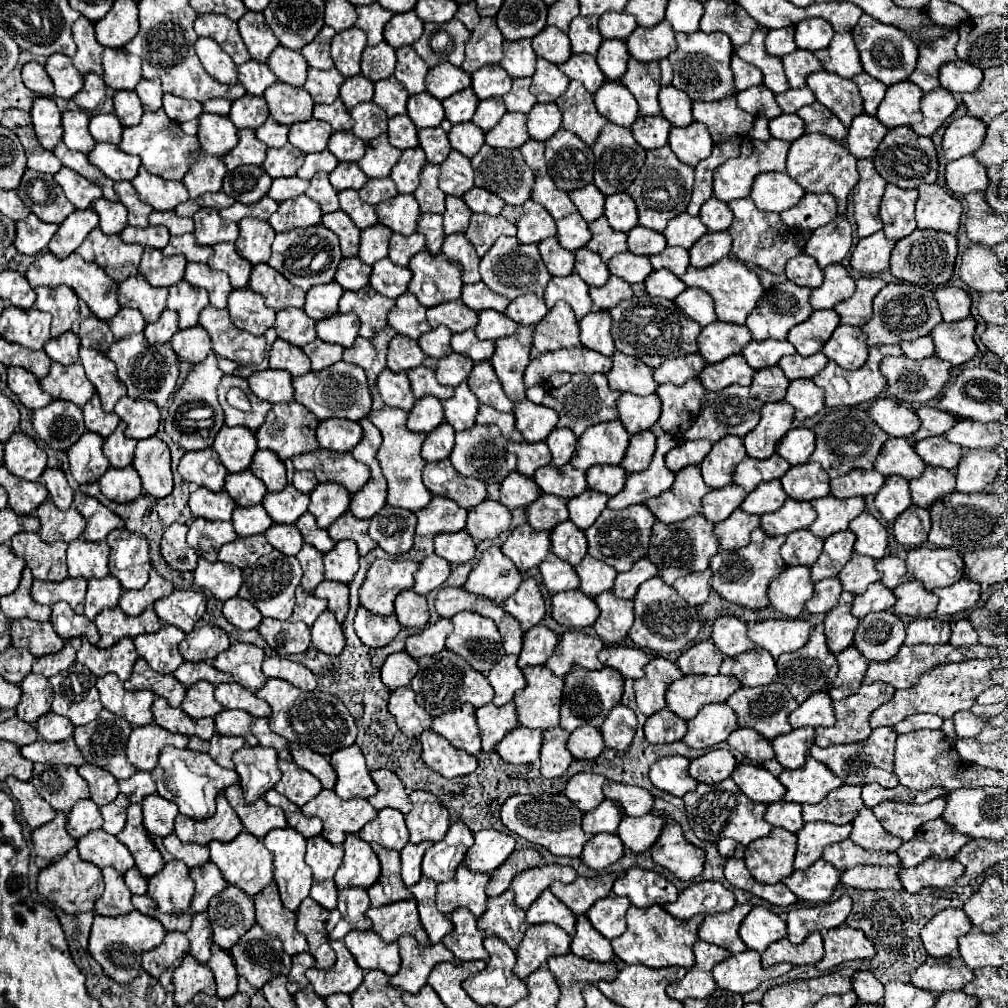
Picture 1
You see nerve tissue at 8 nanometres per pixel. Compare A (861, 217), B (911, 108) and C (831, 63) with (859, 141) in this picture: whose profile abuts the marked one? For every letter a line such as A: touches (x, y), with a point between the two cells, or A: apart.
A: touches (865, 157)
B: touches (880, 122)
C: apart

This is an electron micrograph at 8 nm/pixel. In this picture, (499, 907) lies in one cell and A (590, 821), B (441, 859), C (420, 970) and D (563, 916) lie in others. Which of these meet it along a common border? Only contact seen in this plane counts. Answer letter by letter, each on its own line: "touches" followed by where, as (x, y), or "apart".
A: apart
B: apart
C: apart
D: touches (525, 919)

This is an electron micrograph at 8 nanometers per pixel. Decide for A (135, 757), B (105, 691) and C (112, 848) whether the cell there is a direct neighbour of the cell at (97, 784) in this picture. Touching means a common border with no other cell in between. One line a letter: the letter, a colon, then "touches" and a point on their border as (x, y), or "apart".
A: apart
B: apart
C: apart

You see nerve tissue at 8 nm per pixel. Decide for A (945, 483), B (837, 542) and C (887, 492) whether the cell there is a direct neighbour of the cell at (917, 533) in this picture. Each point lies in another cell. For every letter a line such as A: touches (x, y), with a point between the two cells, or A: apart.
A: touches (920, 505)
B: apart
C: touches (901, 513)

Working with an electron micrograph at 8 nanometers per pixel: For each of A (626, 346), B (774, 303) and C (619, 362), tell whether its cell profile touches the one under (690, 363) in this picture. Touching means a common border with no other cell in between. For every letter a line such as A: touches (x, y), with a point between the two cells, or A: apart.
A: touches (675, 357)
B: apart
C: touches (654, 378)

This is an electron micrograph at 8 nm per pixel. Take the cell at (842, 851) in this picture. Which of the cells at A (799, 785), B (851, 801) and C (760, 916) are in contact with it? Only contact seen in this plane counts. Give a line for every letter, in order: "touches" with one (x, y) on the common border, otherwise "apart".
A: apart
B: apart
C: apart

